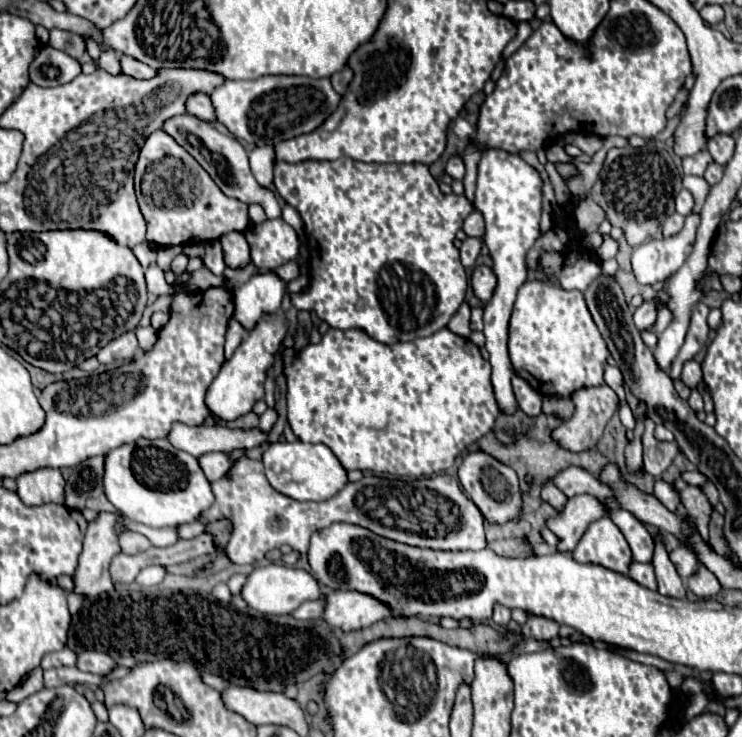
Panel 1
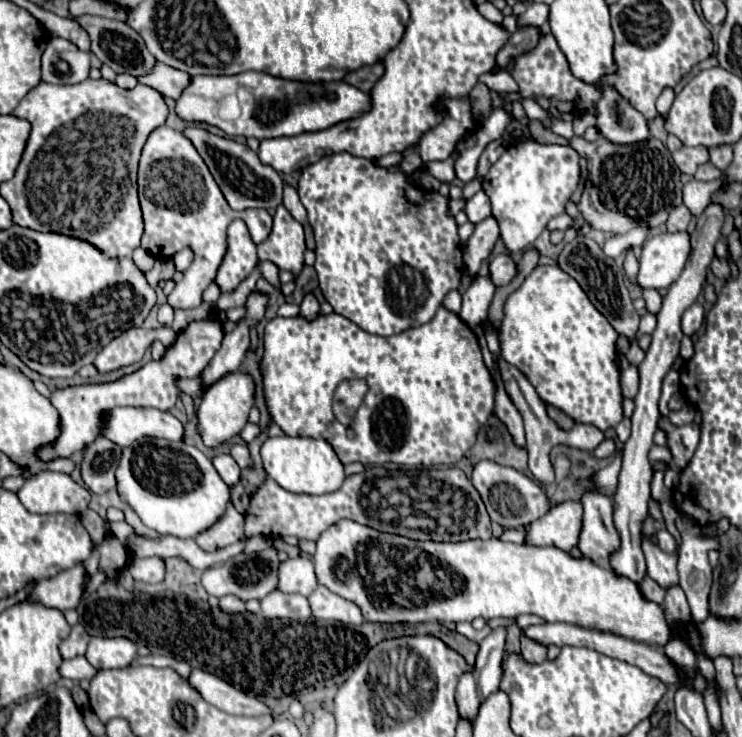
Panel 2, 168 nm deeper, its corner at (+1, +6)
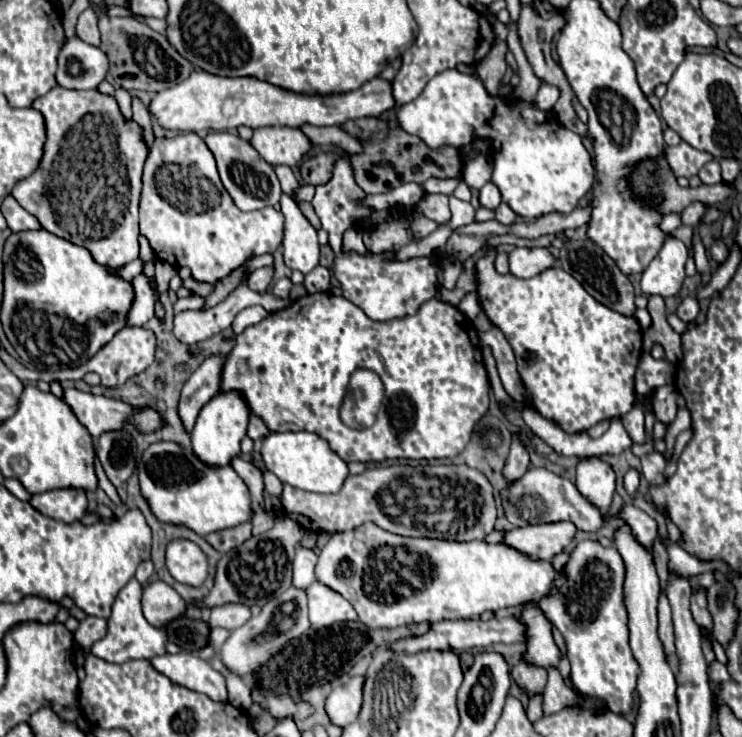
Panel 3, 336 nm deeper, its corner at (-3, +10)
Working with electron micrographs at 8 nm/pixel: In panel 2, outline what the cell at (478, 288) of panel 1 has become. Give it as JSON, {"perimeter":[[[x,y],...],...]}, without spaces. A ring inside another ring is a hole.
{"perimeter":[[[500,254],[490,262],[490,278],[496,286],[508,284],[518,274],[518,264],[510,254]]]}

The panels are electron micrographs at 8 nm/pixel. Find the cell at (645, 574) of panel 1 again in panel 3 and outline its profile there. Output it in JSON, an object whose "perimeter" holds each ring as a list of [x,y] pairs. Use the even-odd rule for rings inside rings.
{"perimeter":[[[660,594],[660,598],[658,598],[658,634],[664,642],[666,656],[672,658],[672,652],[674,652],[674,626],[672,626],[670,604],[668,604],[668,598],[664,594]]]}

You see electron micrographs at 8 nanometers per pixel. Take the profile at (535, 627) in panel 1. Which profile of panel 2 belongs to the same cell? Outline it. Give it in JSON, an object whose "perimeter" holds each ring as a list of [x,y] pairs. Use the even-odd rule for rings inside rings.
{"perimeter":[[[524,636],[520,638],[522,642],[522,658],[526,662],[534,662],[534,664],[540,664],[546,660],[546,648],[542,644],[536,644],[534,640],[524,640]]]}

